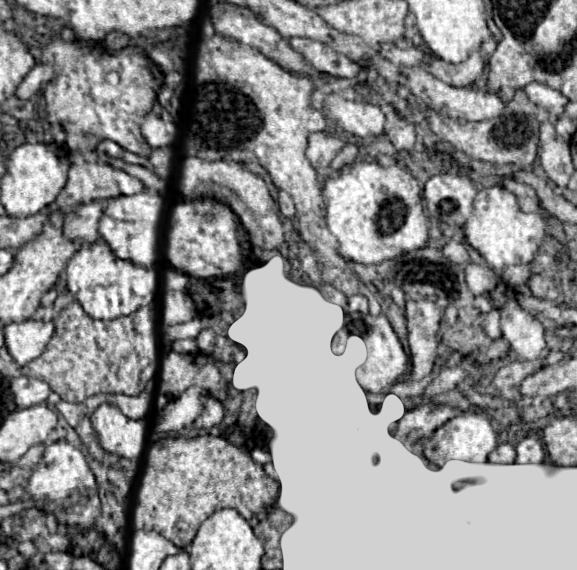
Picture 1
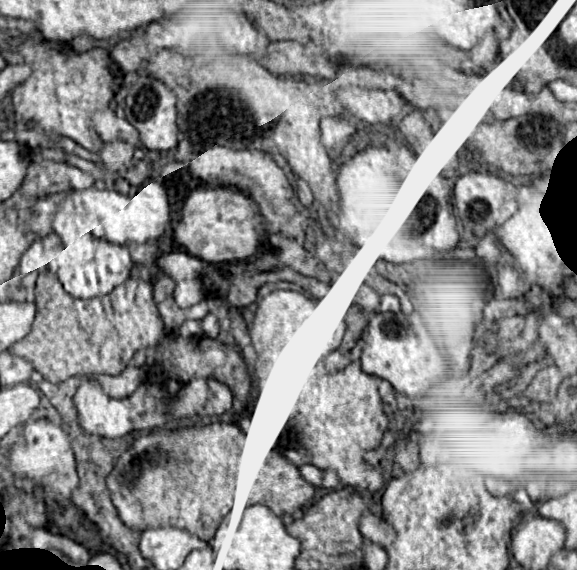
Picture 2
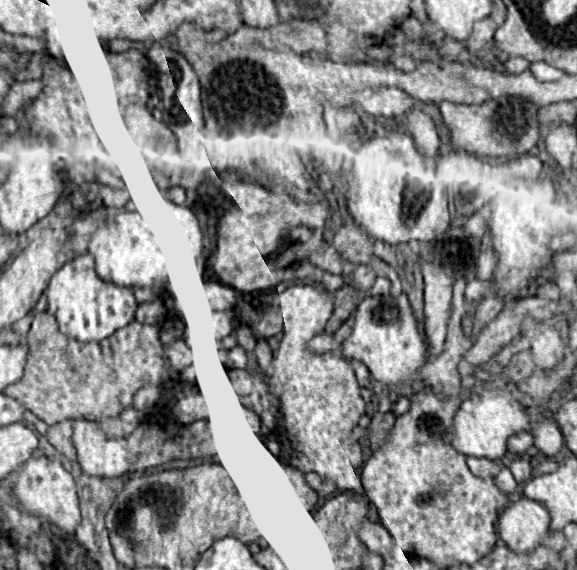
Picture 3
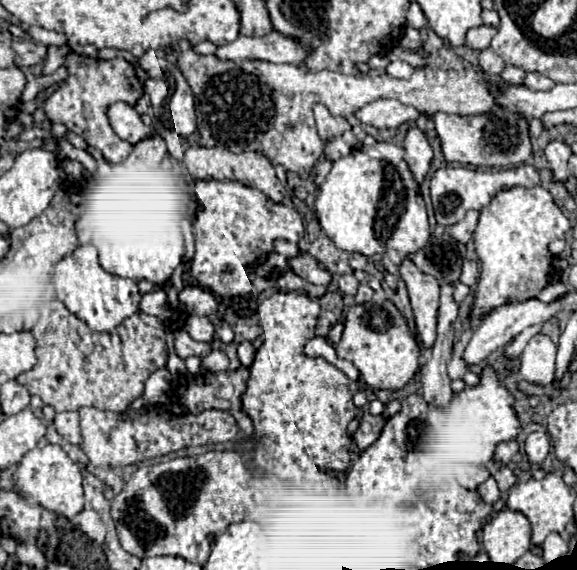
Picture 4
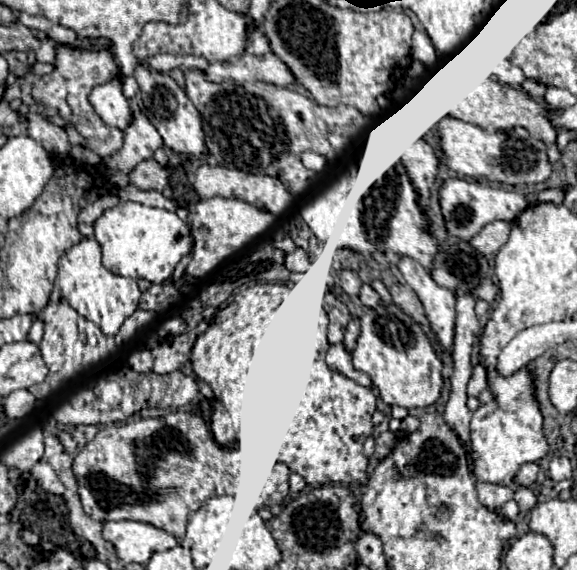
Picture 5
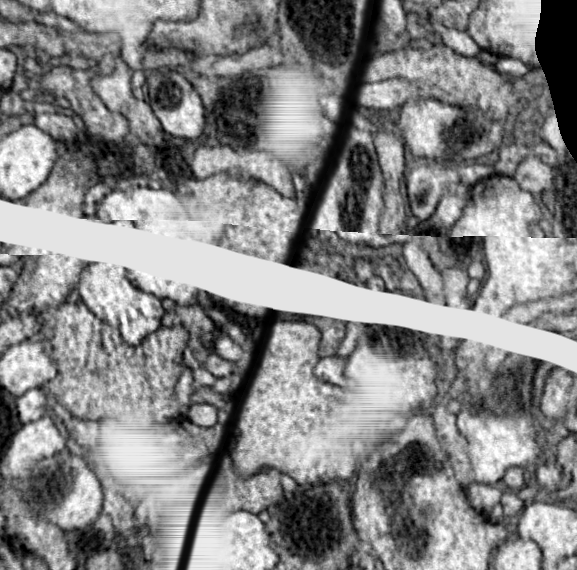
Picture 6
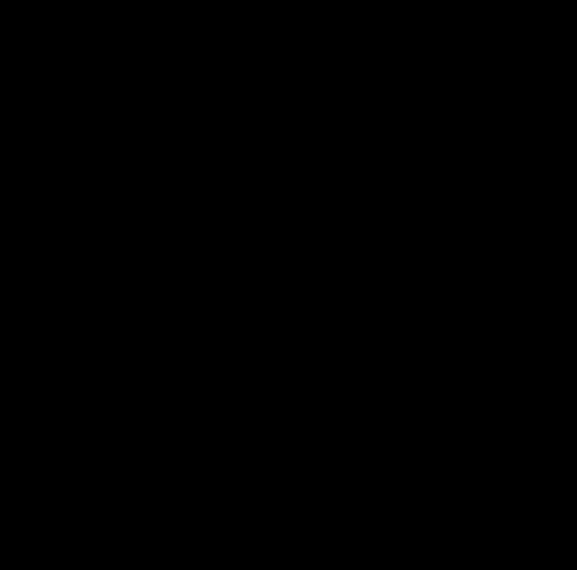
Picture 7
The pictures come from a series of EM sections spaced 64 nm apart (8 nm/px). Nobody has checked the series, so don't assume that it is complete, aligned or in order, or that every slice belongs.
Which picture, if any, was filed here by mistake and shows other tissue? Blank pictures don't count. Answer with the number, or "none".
none

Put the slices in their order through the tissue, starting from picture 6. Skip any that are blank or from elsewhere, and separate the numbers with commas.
6, 5, 4, 3, 2, 1

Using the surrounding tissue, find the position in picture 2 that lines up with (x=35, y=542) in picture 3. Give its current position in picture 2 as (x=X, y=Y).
(x=28, y=503)

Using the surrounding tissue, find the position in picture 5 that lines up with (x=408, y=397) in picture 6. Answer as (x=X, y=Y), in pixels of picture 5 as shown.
(x=421, y=394)

